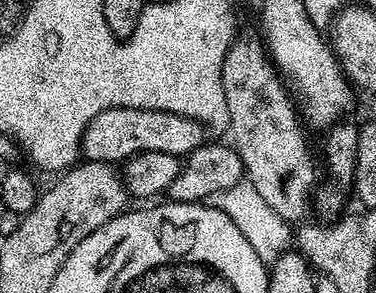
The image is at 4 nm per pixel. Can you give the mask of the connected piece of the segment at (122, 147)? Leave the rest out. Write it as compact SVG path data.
M118 107L102 111L94 115L94 119L90 119L80 140L80 151L87 160L109 163L123 163L128 158L146 151L162 151L166 155L183 159L198 146L205 144L205 141L204 126L189 117L161 109Z

